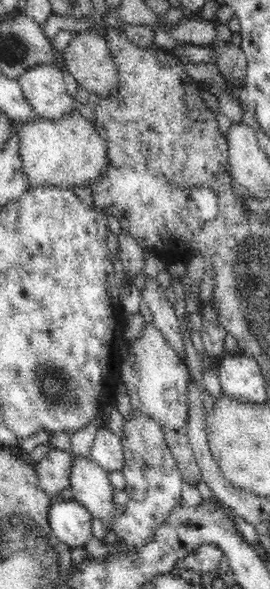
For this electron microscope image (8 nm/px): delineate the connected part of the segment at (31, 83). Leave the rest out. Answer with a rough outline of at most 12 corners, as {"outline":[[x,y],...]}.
{"outline":[[39,64],[18,79],[41,118],[74,112],[62,69]]}

